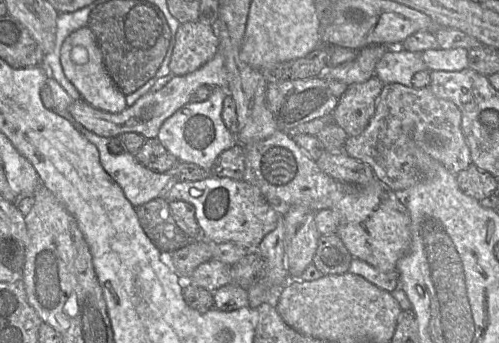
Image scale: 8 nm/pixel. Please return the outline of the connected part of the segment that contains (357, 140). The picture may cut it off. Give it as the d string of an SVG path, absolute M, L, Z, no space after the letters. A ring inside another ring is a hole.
M399 83L384 84L375 113L369 124L361 134L347 137L343 151L347 155L368 164L379 181L404 196L410 187L422 179L418 168L410 161L409 139L412 139L421 149L441 162L449 172L455 175L472 164L470 149L461 129L461 121L460 109L453 102L437 97L430 86L415 88Z

